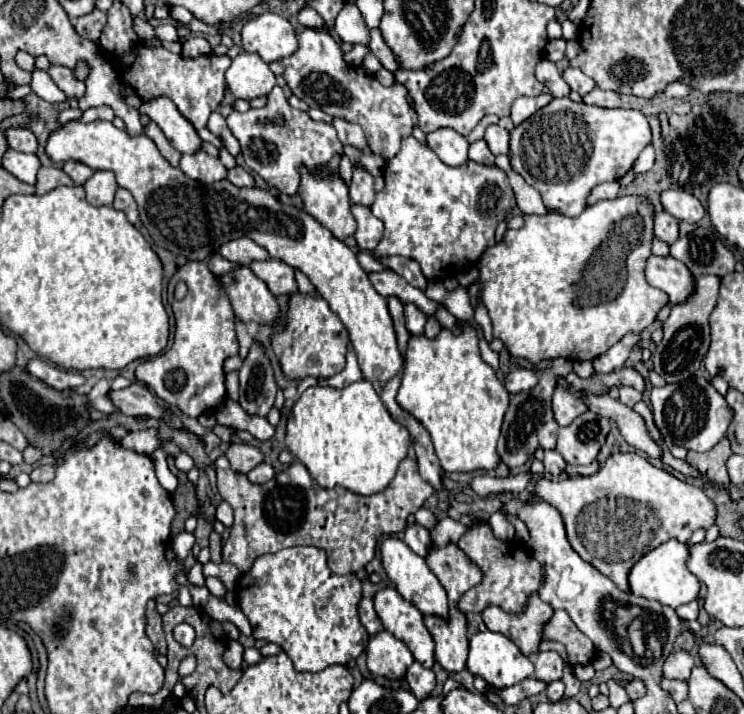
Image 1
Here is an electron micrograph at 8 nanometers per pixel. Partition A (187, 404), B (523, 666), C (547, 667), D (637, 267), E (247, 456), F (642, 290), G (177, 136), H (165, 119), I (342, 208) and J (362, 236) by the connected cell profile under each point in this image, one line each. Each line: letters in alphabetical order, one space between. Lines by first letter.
A
B
C
D F
E
G H
I
J

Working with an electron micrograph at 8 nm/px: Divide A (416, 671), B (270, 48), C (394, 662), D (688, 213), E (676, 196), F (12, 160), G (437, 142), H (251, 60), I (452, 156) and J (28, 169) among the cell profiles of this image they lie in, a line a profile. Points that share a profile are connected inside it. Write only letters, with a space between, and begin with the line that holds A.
A
B
C
D E
F J
G I
H

